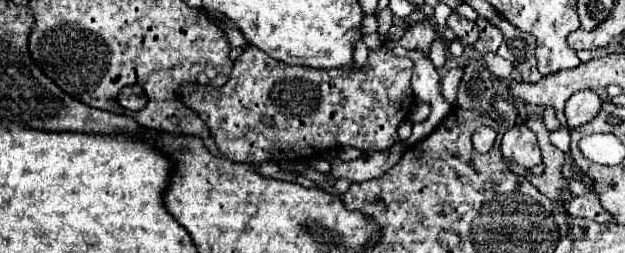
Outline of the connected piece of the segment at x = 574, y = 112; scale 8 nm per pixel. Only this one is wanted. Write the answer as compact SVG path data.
M595 90L575 92L565 104L567 126L575 128L575 126L581 126L581 124L587 124L589 120L595 118L599 108L601 108L601 98L595 94Z

